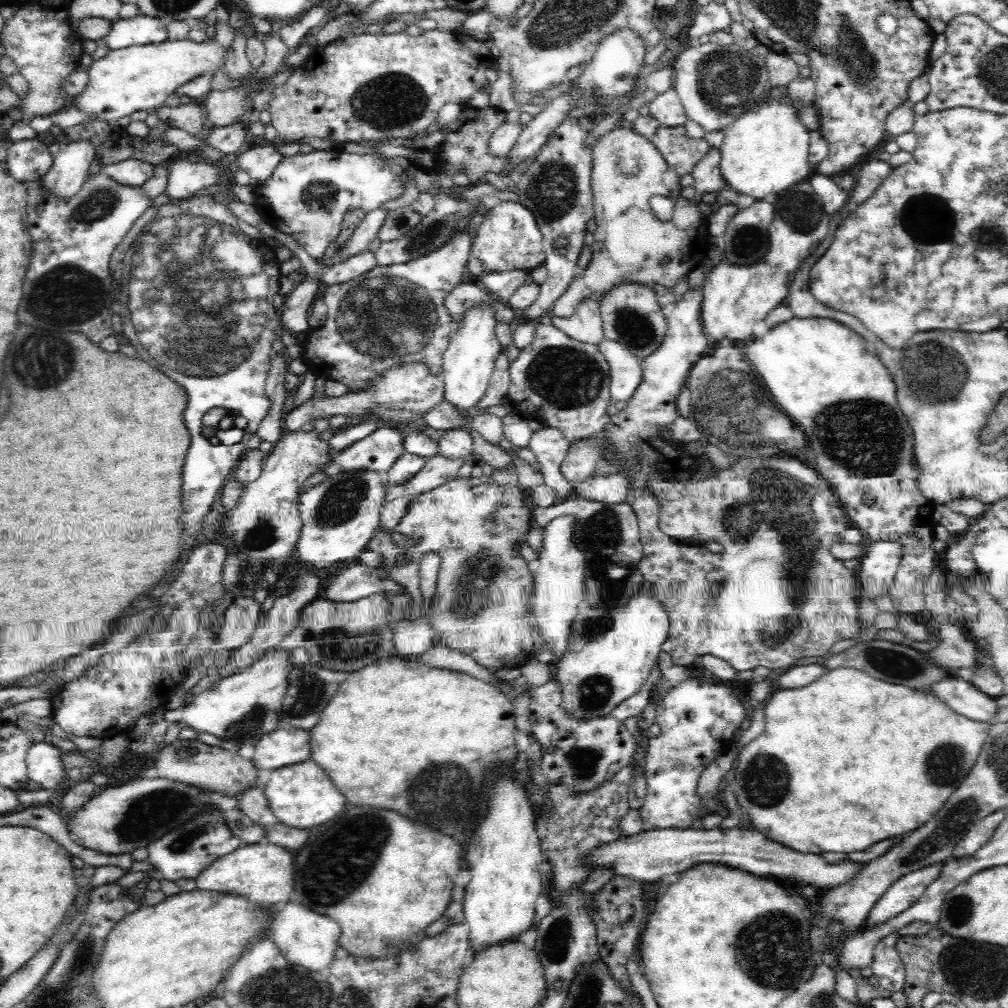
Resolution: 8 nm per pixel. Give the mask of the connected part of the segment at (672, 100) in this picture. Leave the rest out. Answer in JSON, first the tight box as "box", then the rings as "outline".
{"box":[648,87,688,128],"outline":[[[673,87],[648,102],[650,115],[660,123],[660,127],[676,128],[688,120],[681,100]]]}

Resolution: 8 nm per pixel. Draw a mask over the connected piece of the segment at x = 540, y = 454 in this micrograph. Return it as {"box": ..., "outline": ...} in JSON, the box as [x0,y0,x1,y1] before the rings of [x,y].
{"box":[527,427,570,500],"outline":[[[546,427],[532,431],[527,448],[532,450],[539,462],[545,485],[562,500],[564,488],[568,486],[561,476],[559,468],[569,449],[570,440],[566,440],[557,428]]]}

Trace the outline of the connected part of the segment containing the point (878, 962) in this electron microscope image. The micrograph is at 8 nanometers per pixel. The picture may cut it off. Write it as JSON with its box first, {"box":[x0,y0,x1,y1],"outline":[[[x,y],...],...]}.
{"box":[871,954,905,992],"outline":[[[876,954],[871,960],[873,976],[876,976],[879,986],[890,992],[901,990],[905,979],[905,968],[896,954]]]}

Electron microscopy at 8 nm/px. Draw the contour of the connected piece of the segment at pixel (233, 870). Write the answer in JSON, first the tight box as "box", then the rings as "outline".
{"box":[195,844,294,908],"outline":[[[242,844],[240,848],[212,862],[195,879],[197,890],[238,895],[260,908],[270,907],[276,902],[286,903],[294,898],[290,896],[294,890],[294,854],[274,844]]]}

